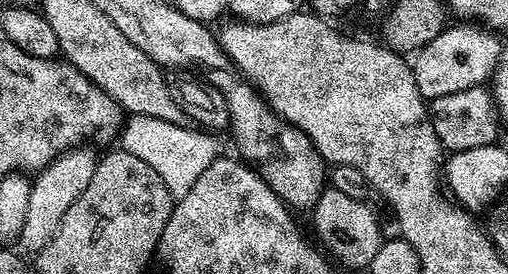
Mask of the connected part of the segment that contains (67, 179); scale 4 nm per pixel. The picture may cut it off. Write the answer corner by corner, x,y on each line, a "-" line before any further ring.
77,147
61,154
31,178
30,204
26,210
26,220
18,242
19,248
24,248
29,255
42,252
46,243
54,239
58,231
58,223
62,223
62,215
66,215
70,203
74,203
74,199
78,199
78,195
86,191
86,183
90,183
90,175
94,175
96,170
97,158
91,157
85,151
85,148

